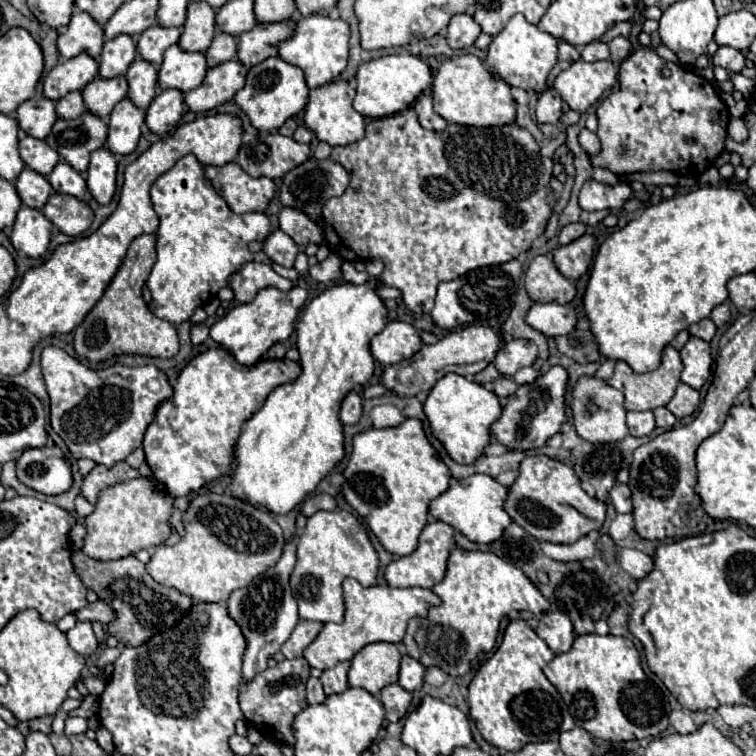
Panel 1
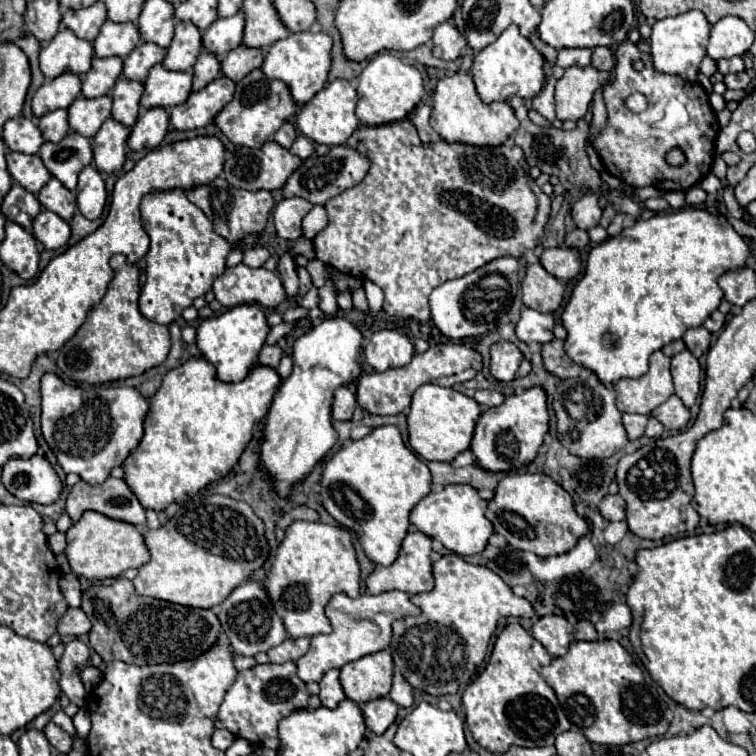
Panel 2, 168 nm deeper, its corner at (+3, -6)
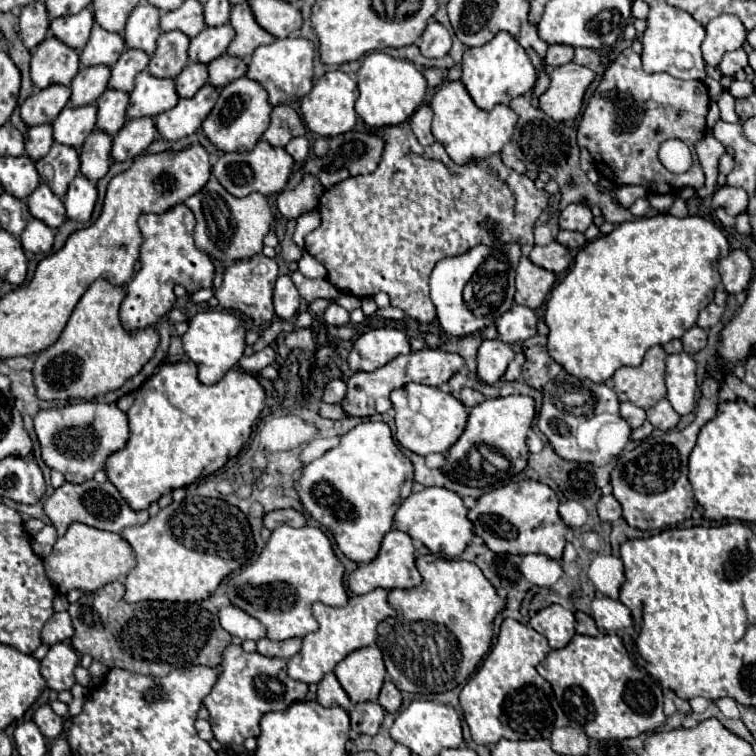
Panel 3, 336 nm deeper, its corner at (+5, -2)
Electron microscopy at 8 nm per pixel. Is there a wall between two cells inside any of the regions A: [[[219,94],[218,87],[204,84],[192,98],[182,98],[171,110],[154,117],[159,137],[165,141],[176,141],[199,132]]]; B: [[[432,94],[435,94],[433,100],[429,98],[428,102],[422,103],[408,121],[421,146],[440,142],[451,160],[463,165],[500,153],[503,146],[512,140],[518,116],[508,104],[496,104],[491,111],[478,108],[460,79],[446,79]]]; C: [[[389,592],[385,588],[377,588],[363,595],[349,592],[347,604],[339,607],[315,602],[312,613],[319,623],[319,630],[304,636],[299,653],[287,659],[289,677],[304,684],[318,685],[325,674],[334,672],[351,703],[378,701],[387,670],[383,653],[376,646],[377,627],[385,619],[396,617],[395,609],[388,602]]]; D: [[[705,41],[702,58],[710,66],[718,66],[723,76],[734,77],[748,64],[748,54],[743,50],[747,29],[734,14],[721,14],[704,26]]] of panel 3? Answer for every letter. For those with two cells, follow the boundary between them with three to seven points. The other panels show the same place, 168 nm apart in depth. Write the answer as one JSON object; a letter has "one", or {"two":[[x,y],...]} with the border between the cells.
{"A":"one","B":{"two":[[428,101],[433,113],[431,133],[436,141]]},"C":{"two":[[375,645],[366,645],[351,651],[333,669],[334,671]]},"D":{"two":[[740,48],[727,51],[720,59],[718,65]]}}

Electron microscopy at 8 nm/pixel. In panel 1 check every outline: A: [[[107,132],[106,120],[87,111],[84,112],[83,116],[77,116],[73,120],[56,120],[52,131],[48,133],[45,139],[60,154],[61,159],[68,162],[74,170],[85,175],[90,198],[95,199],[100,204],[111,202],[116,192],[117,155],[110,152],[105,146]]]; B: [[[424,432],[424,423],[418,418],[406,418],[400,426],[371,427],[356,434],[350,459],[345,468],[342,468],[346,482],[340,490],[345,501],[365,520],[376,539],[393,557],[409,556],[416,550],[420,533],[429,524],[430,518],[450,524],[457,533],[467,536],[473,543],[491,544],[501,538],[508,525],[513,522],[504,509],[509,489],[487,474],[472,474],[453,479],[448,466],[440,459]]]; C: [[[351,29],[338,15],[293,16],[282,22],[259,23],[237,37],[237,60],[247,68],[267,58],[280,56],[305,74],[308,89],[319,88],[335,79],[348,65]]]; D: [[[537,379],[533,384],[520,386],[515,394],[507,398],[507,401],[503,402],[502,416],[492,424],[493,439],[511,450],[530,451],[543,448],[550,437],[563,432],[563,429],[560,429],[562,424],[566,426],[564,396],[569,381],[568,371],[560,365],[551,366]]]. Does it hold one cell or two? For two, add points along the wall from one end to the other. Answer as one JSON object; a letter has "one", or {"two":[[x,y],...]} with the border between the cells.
{"A":{"two":[[104,145],[98,147],[90,155],[90,162],[84,173]]},"B":{"two":[[453,479],[448,487],[428,505],[430,517]]},"C":{"two":[[298,16],[295,31],[277,46],[276,50],[279,54]]},"D":"one"}

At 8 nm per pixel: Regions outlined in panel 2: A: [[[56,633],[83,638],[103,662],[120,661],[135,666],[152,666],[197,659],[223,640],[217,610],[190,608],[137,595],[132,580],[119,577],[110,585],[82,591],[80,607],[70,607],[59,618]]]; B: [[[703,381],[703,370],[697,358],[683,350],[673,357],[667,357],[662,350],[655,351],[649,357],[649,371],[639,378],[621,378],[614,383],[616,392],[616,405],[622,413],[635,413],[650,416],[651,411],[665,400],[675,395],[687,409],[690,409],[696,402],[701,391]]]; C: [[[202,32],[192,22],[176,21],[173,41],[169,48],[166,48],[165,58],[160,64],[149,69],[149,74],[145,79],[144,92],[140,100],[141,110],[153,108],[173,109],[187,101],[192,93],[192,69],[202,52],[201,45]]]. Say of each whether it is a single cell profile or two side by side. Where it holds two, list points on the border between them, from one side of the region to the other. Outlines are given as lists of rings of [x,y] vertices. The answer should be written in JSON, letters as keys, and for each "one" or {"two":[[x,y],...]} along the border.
{"A":{"two":[[80,606],[80,609],[90,623],[90,628],[84,638]]},"B":{"two":[[670,357],[669,370],[674,394]]},"C":{"two":[[160,64],[172,70],[191,71]]}}

